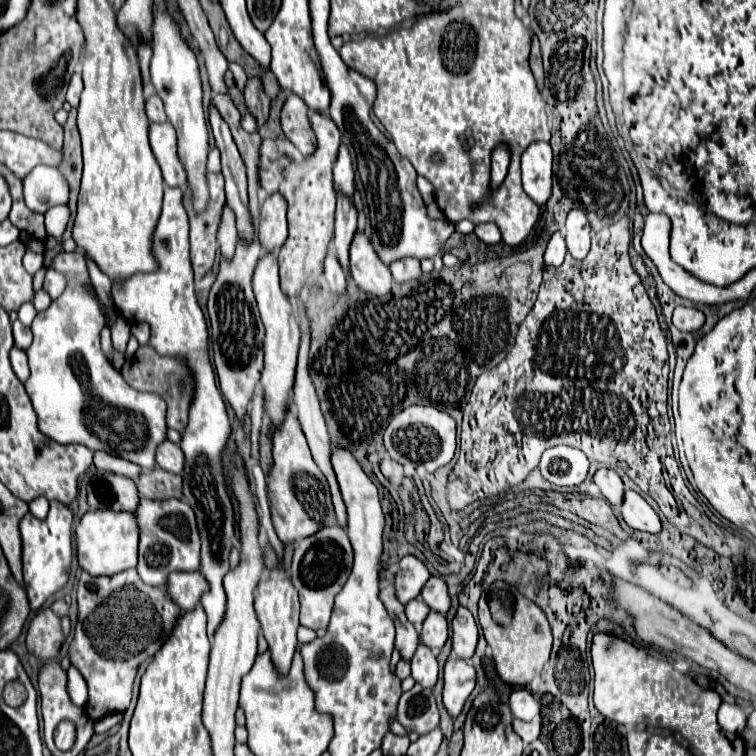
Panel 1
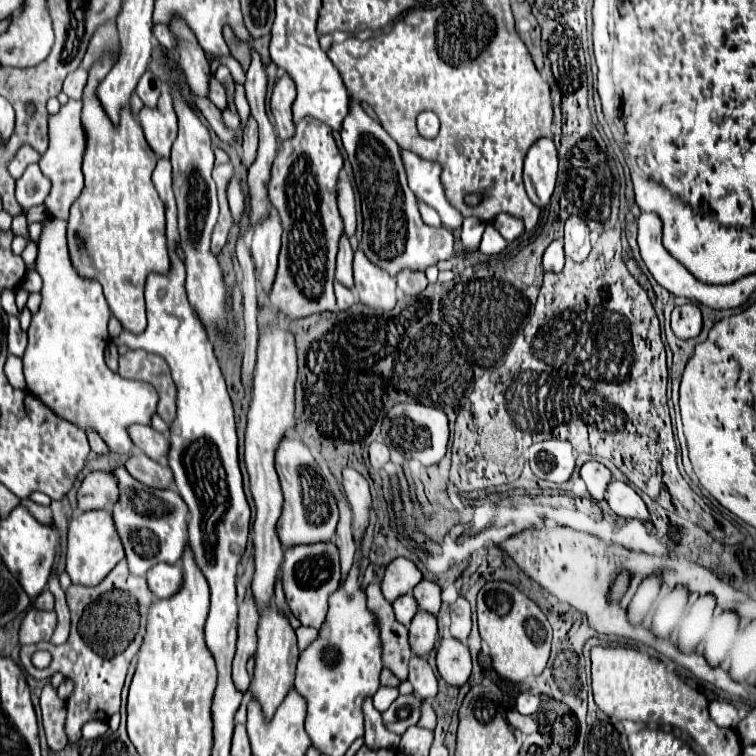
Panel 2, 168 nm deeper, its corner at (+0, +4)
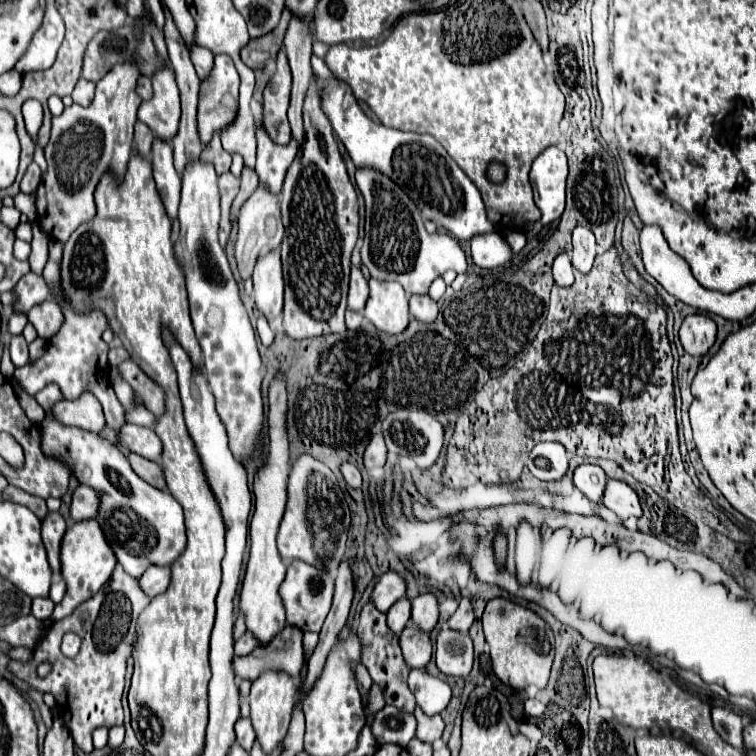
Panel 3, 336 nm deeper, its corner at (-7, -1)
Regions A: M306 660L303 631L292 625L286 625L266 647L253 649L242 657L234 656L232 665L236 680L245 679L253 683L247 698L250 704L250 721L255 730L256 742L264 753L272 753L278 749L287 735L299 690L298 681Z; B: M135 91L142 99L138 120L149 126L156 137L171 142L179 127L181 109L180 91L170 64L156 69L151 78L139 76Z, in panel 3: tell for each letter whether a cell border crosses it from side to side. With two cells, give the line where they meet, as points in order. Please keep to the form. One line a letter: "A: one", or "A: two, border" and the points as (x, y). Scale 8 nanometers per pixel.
A: two, border (297, 681), (285, 672), (269, 669), (265, 670), (252, 682)
B: two, border (151, 78), (152, 95), (142, 101)

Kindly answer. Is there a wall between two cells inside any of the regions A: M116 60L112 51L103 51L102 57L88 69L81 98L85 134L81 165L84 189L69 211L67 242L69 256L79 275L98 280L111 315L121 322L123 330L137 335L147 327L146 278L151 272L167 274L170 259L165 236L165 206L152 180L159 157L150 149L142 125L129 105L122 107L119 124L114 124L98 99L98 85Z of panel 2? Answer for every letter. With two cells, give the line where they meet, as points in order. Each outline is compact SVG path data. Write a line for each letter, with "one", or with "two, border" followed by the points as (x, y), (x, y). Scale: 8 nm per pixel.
A: one

